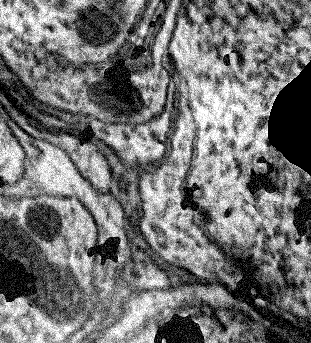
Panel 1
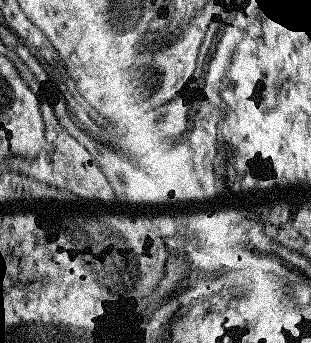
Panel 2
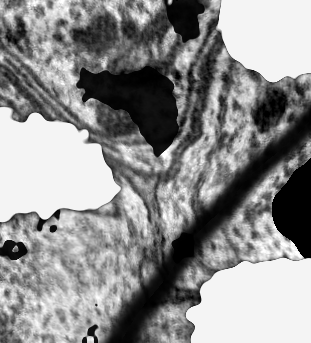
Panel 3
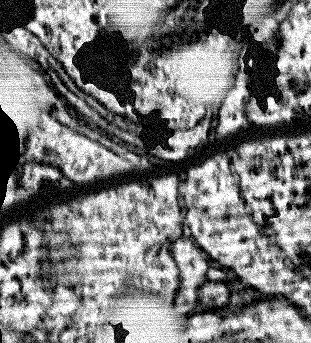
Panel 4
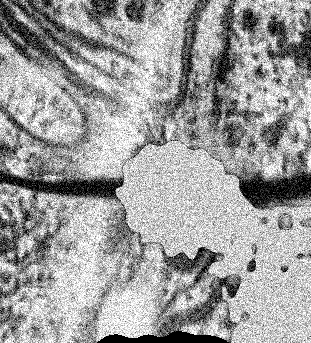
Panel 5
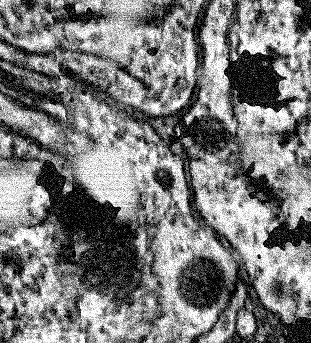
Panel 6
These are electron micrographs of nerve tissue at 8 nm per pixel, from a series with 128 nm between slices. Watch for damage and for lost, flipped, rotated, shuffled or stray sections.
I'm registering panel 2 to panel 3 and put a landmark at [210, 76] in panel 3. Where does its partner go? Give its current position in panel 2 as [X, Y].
[223, 32]

